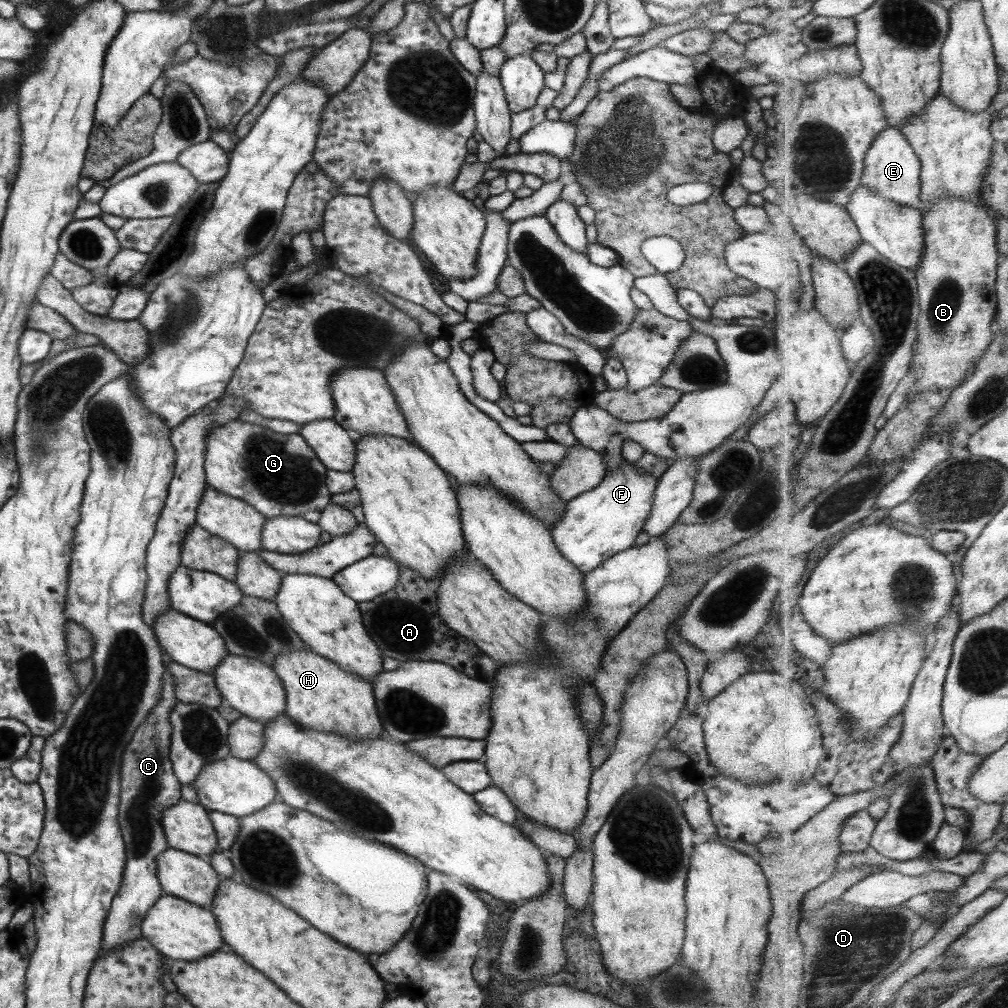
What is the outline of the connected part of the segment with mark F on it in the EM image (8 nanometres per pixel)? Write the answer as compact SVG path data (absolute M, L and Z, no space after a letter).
M623 461L615 470L609 471L595 488L579 493L566 502L563 517L559 517L559 521L555 521L555 525L550 530L555 548L564 559L569 561L569 564L573 564L575 569L583 574L589 573L616 552L631 548L635 538L642 532L645 520L649 517L649 511L652 511L656 484L654 476L643 469L638 469L629 461Z

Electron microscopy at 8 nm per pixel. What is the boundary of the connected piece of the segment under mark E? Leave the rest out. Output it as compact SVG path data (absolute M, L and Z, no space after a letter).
M888 126L871 145L865 164L862 184L872 188L879 196L897 204L904 204L915 209L924 207L921 197L922 161L901 129Z

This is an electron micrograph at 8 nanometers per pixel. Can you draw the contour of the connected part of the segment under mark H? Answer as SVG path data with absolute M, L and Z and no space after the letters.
M307 649L281 652L272 661L271 668L285 691L284 715L297 726L317 732L333 732L352 740L380 738L382 722L369 682L345 672L335 663Z

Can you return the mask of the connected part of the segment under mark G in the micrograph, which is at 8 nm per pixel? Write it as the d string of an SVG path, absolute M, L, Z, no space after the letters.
M231 420L227 424L216 424L205 442L206 486L251 505L266 520L295 516L318 523L331 496L325 486L327 468L299 433L281 435L258 424Z

